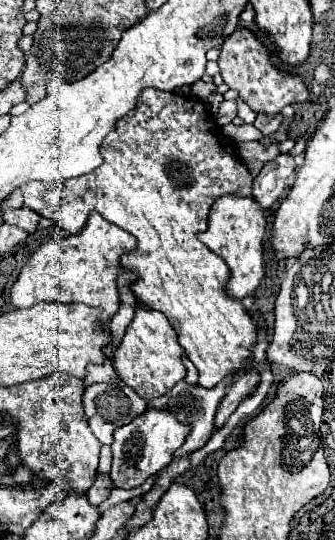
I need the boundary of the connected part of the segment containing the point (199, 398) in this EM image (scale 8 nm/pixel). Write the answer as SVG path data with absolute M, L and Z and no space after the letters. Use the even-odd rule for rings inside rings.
M233 373L233 377L231 377L229 381L227 381L227 377L225 377L225 379L221 381L221 385L217 385L215 389L203 389L201 385L191 385L191 383L187 383L185 379L179 381L175 387L169 389L169 393L167 393L167 399L169 399L167 409L191 427L191 433L187 435L183 447L179 447L179 449L175 451L175 457L187 457L189 453L201 449L201 447L211 439L211 435L213 435L213 431L215 431L215 413L217 413L219 401L223 399L223 393L227 393L227 385L231 385L233 381L235 381L235 373Z

